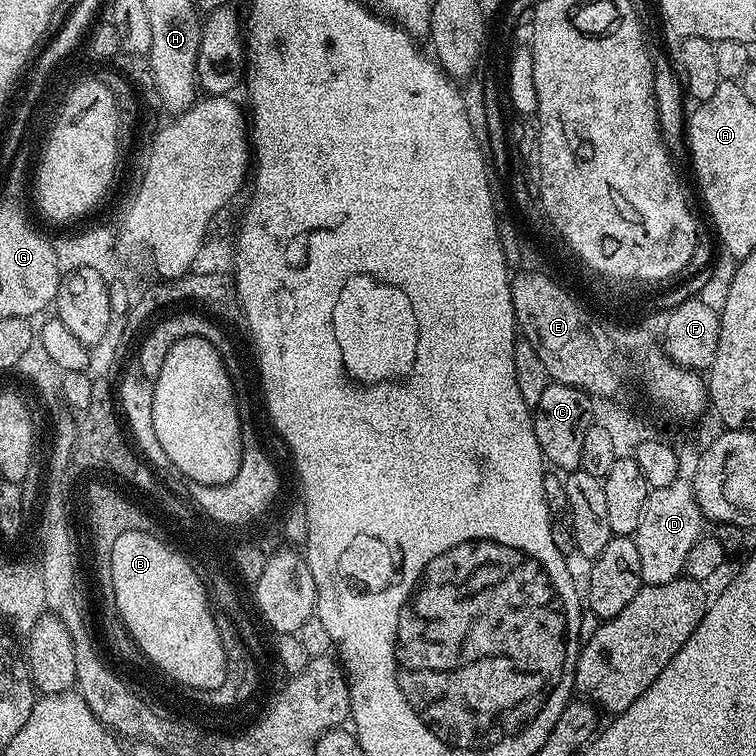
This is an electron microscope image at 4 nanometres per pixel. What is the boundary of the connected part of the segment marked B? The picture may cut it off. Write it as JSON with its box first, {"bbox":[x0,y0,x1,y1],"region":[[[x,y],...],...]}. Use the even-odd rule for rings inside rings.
{"bbox":[112,533,226,690],"region":[[[124,533],[114,544],[112,576],[119,620],[149,662],[188,687],[211,690],[222,686],[226,654],[215,625],[214,608],[188,556],[149,533]]]}

